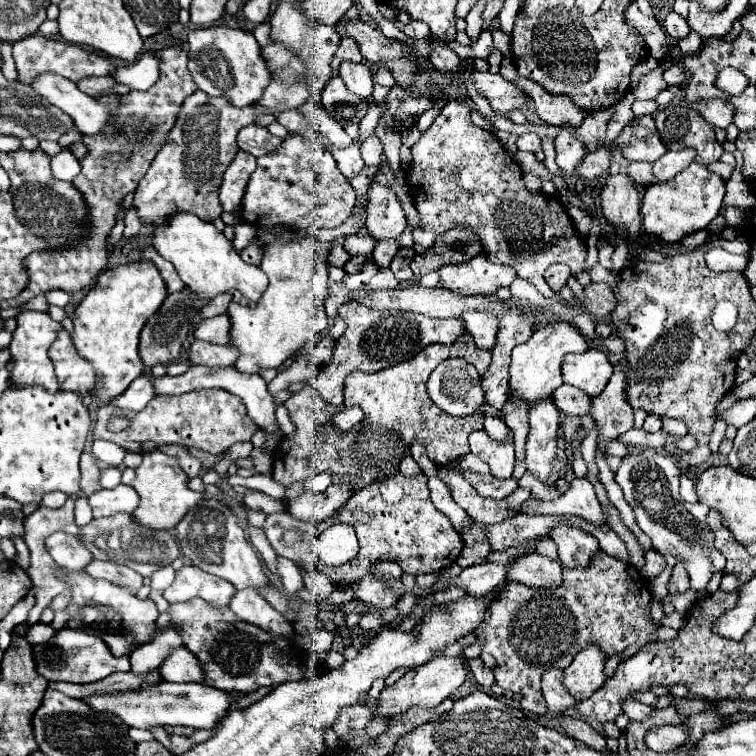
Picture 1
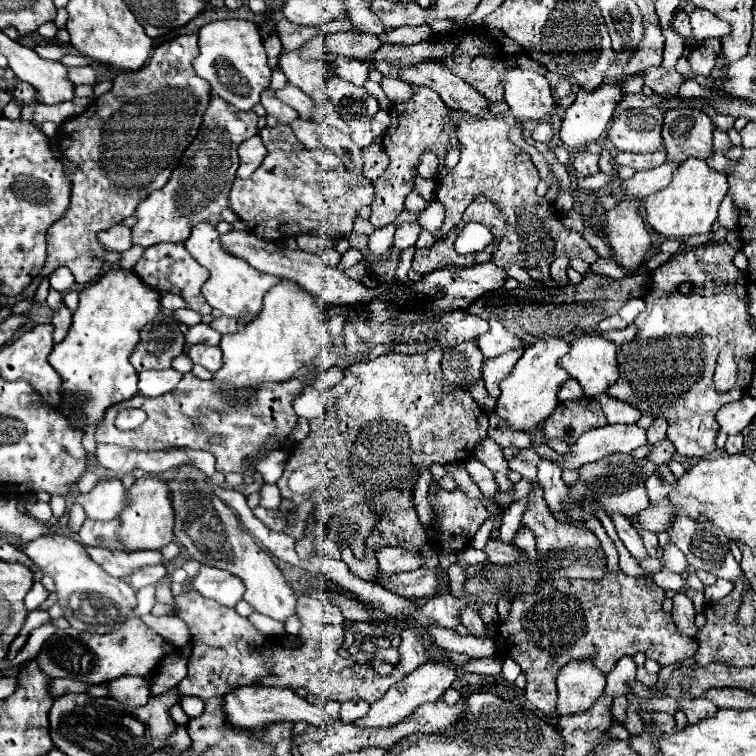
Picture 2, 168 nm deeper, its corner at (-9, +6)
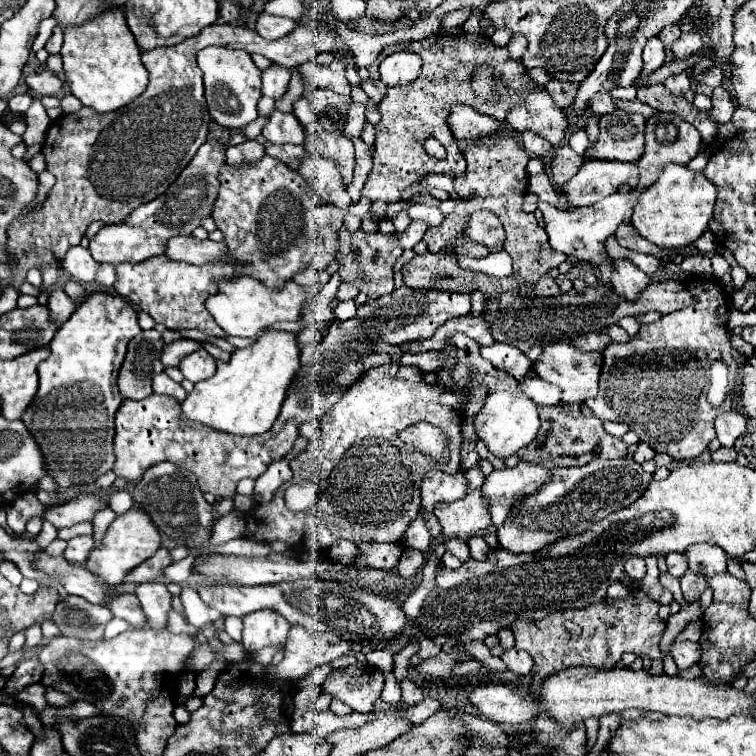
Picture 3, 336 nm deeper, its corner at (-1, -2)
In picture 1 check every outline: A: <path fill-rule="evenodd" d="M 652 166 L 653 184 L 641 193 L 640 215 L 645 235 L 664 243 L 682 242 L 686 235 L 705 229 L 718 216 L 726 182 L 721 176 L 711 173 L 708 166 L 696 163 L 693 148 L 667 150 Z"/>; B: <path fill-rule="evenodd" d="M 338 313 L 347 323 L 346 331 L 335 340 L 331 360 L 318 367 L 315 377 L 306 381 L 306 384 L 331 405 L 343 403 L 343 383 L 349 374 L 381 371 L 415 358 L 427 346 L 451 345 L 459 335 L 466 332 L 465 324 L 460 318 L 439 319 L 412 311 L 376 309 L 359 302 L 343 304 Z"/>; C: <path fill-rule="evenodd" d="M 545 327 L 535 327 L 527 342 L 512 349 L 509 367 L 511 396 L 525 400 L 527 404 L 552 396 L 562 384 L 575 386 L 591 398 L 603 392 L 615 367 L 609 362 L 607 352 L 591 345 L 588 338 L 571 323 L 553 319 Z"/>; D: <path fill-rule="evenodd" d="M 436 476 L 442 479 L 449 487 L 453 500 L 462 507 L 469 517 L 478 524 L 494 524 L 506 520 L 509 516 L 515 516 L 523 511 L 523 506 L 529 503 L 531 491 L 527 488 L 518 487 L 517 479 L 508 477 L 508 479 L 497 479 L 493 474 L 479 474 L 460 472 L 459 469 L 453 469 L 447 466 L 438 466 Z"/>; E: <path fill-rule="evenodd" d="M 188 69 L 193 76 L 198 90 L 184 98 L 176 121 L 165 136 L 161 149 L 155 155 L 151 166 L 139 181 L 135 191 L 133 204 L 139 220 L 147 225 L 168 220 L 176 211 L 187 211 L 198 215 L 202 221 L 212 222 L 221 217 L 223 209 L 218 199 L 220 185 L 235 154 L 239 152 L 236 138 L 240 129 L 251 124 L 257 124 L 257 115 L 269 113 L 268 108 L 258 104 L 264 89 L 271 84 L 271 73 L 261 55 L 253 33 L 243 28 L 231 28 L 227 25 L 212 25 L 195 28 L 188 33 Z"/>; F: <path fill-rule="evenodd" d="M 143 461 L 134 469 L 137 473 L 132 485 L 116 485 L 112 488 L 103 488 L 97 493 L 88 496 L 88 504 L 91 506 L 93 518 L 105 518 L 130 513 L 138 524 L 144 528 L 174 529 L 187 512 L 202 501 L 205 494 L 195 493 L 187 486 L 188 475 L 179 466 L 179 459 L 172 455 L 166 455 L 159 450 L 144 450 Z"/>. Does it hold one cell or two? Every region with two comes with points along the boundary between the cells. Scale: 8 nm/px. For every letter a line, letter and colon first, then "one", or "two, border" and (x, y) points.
A: two, border (695, 160), (669, 179), (653, 184)
B: one
C: two, border (591, 345), (583, 352), (571, 352), (562, 359), (560, 370), (564, 383)
D: two, border (463, 473), (462, 476), (485, 497), (501, 499), (518, 487)
E: two, border (198, 90), (200, 89), (212, 95), (223, 95), (235, 107), (257, 104)
F: two, border (132, 485), (139, 498), (132, 514)

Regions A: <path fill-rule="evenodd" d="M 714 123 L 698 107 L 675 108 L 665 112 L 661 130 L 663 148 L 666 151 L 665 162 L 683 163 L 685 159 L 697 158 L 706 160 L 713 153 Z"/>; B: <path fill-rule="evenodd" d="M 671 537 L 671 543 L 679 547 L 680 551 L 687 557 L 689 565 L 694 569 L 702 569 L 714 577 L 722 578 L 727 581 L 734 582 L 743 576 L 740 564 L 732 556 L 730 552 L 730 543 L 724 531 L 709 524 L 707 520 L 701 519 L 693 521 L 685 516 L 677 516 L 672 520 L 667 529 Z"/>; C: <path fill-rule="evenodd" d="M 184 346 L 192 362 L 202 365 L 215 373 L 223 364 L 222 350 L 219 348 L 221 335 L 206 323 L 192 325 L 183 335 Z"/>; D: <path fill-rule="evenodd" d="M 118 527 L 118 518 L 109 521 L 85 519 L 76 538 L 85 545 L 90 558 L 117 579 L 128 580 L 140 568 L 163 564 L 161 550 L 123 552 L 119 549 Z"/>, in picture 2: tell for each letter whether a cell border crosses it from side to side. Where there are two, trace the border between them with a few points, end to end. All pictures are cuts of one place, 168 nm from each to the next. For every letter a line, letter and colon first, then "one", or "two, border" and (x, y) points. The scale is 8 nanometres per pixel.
A: one
B: one
C: two, border (218, 346), (197, 343), (192, 344), (186, 349)
D: two, border (85, 546), (102, 547), (118, 549)

